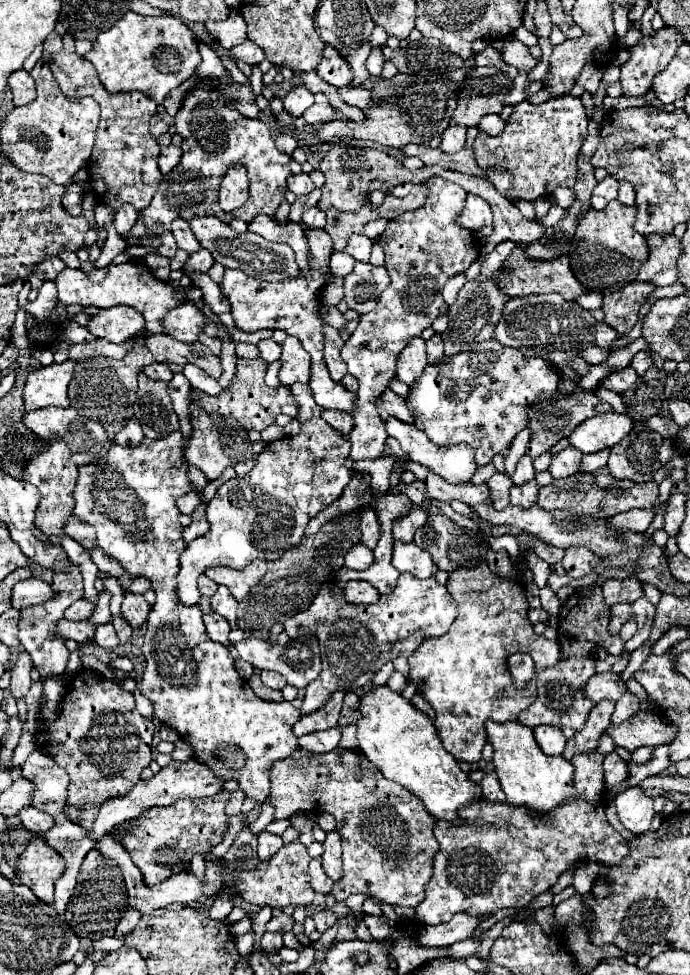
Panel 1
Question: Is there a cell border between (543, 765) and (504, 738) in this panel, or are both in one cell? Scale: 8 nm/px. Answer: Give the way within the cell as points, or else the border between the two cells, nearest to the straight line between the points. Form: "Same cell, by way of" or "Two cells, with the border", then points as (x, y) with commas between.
Same cell, by way of (521, 756)

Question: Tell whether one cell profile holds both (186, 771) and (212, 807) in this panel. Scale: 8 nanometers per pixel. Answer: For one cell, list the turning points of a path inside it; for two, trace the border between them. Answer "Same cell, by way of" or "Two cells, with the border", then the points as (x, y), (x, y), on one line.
Two cells, with the border (127, 825), (151, 808), (167, 807), (180, 799), (215, 796), (215, 794), (218, 794), (223, 789)

